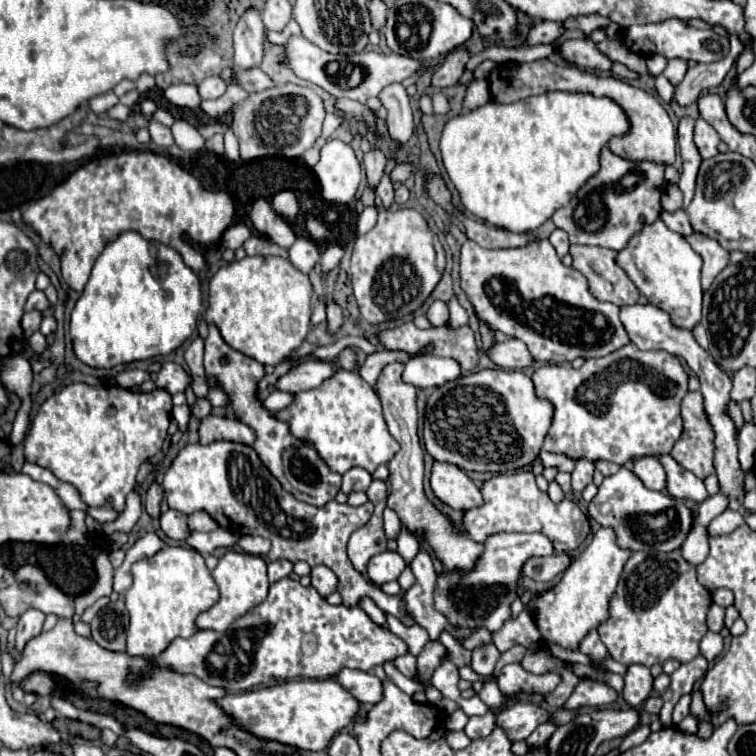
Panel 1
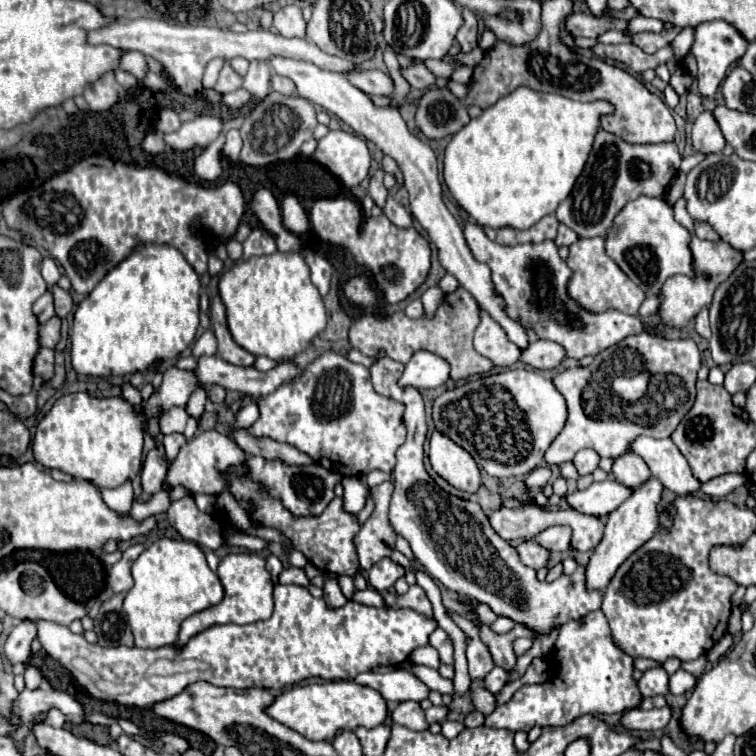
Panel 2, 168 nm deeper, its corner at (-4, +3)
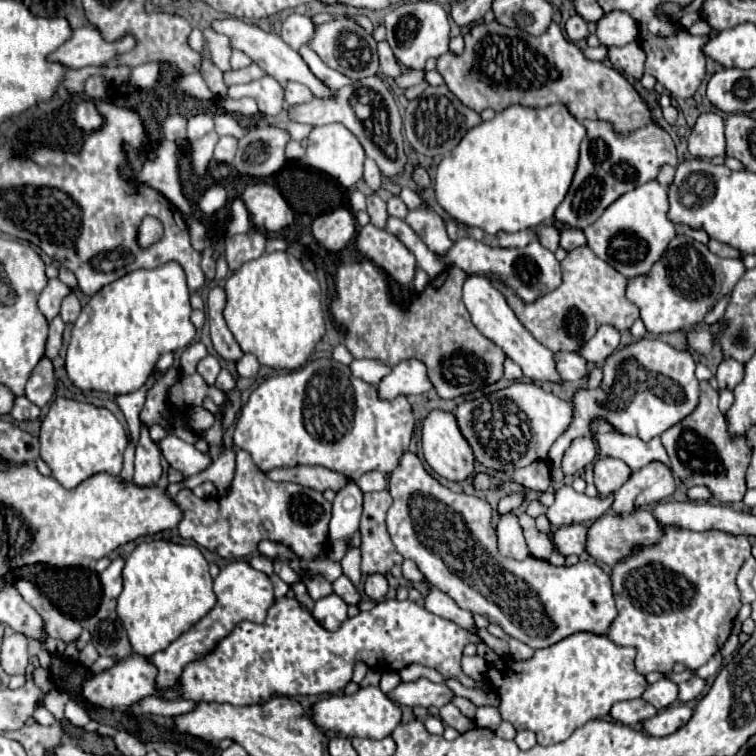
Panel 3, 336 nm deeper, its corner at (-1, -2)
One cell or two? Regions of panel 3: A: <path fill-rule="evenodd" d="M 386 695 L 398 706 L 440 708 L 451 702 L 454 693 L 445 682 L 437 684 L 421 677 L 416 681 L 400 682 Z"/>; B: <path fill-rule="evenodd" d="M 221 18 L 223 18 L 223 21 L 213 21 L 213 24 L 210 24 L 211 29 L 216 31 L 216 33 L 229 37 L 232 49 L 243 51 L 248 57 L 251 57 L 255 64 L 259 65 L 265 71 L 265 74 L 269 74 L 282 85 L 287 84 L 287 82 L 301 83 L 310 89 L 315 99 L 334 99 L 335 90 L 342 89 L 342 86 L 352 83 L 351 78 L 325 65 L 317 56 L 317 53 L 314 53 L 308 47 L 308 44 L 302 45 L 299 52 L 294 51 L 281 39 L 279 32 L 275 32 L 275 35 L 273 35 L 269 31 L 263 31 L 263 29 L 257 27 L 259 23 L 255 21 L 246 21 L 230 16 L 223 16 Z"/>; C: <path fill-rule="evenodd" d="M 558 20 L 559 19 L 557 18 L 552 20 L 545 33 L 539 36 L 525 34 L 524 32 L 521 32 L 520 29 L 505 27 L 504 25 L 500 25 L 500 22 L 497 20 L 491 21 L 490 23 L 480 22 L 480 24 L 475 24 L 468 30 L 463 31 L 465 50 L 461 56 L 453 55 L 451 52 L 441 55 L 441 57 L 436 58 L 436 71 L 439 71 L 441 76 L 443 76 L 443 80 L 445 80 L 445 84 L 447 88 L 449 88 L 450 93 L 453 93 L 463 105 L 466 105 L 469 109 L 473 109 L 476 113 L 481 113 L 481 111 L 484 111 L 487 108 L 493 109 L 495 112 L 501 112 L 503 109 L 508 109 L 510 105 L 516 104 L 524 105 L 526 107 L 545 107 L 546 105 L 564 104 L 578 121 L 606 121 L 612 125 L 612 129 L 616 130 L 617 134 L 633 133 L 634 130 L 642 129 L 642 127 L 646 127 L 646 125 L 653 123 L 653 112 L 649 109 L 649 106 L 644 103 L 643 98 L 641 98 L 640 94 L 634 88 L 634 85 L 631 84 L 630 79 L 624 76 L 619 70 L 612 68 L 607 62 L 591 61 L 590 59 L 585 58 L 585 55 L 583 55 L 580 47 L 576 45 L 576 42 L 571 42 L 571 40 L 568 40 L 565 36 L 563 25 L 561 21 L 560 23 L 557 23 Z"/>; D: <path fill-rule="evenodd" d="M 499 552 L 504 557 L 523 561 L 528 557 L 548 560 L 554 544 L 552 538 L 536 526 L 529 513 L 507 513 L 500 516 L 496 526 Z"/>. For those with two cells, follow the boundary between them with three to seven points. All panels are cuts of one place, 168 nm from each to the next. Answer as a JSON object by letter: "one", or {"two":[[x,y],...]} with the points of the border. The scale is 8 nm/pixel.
{"A":"one","B":{"two":[[298,52],[309,70],[334,90]]},"C":"one","D":{"two":[[517,515],[528,551],[531,555]]}}

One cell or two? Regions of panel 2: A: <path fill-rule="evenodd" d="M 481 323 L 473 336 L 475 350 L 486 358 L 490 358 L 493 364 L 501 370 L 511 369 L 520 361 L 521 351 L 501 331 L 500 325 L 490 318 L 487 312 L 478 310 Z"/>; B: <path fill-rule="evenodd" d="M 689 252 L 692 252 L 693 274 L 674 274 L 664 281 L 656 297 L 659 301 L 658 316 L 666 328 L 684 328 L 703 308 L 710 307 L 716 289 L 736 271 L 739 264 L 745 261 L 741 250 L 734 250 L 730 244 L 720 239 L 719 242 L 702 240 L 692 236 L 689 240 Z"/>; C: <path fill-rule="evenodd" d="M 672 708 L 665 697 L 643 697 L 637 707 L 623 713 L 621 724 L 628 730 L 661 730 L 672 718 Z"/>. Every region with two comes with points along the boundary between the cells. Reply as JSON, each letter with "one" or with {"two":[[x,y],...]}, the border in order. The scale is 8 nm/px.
{"A":"one","B":"one","C":{"two":[[666,705],[649,709],[636,707]]}}

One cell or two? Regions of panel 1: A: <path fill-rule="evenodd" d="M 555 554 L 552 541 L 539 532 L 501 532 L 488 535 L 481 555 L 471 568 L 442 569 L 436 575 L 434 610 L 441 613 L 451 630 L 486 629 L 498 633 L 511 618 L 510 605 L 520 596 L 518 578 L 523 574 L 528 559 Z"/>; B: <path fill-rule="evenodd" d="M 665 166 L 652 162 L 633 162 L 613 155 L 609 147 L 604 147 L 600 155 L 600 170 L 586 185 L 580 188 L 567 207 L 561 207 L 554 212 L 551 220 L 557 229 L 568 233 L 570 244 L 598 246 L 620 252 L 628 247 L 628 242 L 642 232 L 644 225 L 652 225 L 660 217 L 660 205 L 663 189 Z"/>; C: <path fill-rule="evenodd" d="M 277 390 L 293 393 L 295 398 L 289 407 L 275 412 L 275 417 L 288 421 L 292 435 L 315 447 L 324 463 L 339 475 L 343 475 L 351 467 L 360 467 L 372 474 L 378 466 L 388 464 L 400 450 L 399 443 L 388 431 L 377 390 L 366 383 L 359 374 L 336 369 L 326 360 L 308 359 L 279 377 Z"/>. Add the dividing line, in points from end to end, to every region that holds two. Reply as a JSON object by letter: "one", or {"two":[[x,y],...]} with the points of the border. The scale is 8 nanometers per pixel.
{"A":"one","B":"one","C":{"two":[[336,369],[329,378],[318,386],[294,393]]}}

